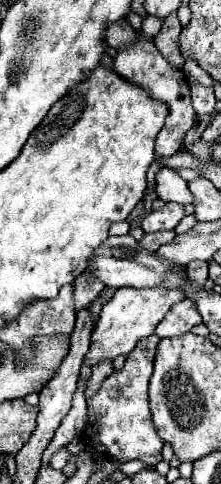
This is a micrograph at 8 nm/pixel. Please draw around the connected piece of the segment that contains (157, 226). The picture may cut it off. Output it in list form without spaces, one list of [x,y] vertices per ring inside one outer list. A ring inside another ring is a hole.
[[[167,202],[159,210],[151,210],[149,214],[145,214],[141,226],[143,226],[145,232],[173,230],[183,216],[185,216],[185,208],[183,206],[179,206],[175,202]]]

